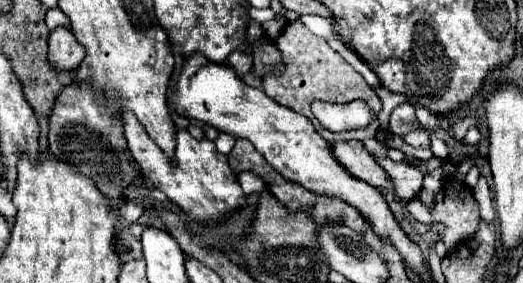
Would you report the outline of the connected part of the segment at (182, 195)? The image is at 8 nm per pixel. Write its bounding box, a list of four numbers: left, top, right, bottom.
[122,111,244,223]

